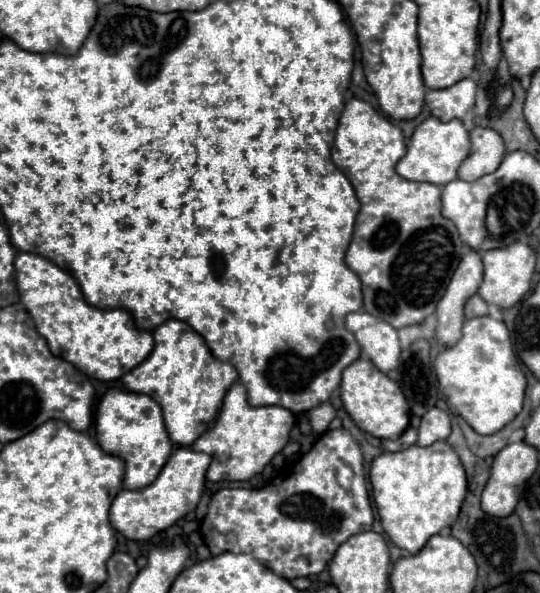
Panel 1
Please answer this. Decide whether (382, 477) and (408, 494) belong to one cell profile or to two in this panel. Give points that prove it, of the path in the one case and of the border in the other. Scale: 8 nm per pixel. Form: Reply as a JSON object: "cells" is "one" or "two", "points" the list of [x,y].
{"cells":"one","points":[[387,487]]}

